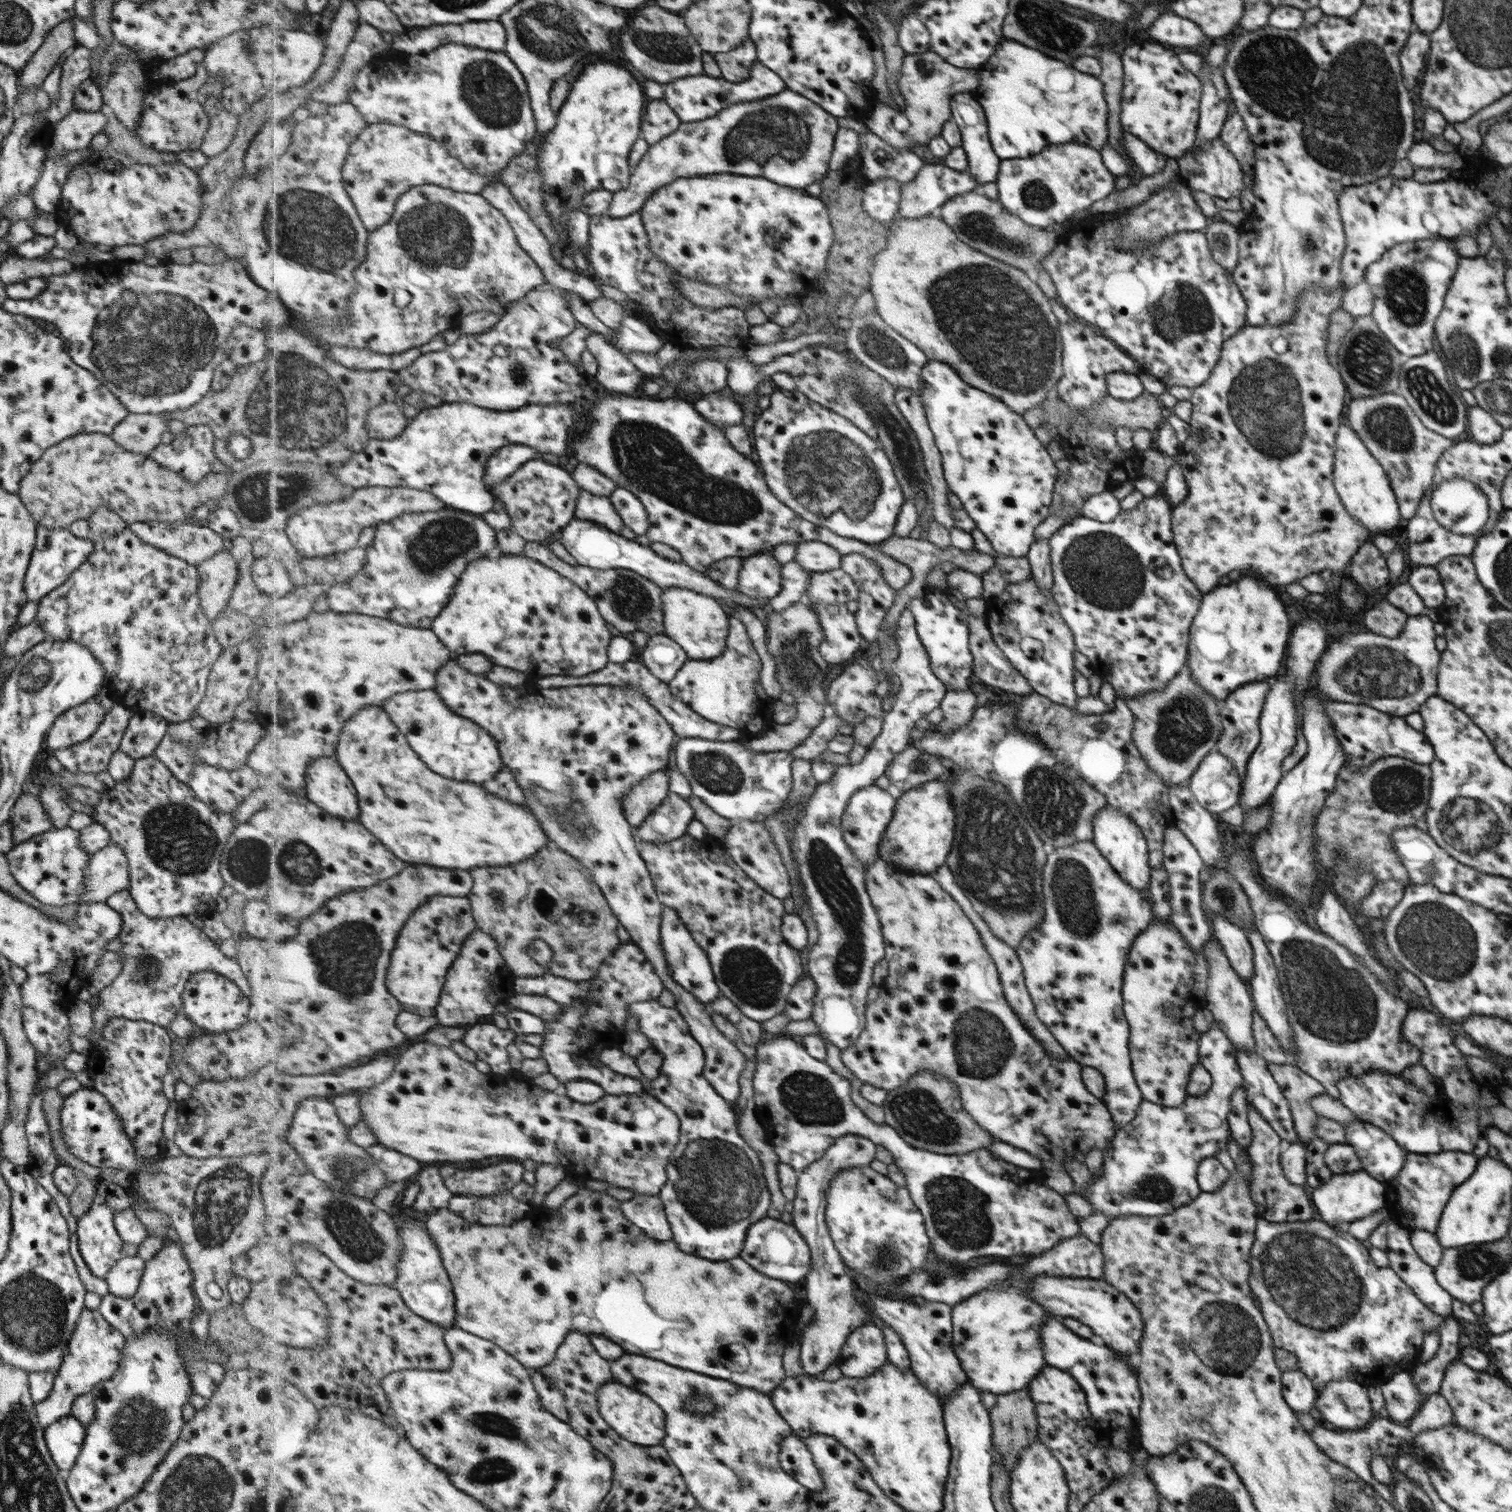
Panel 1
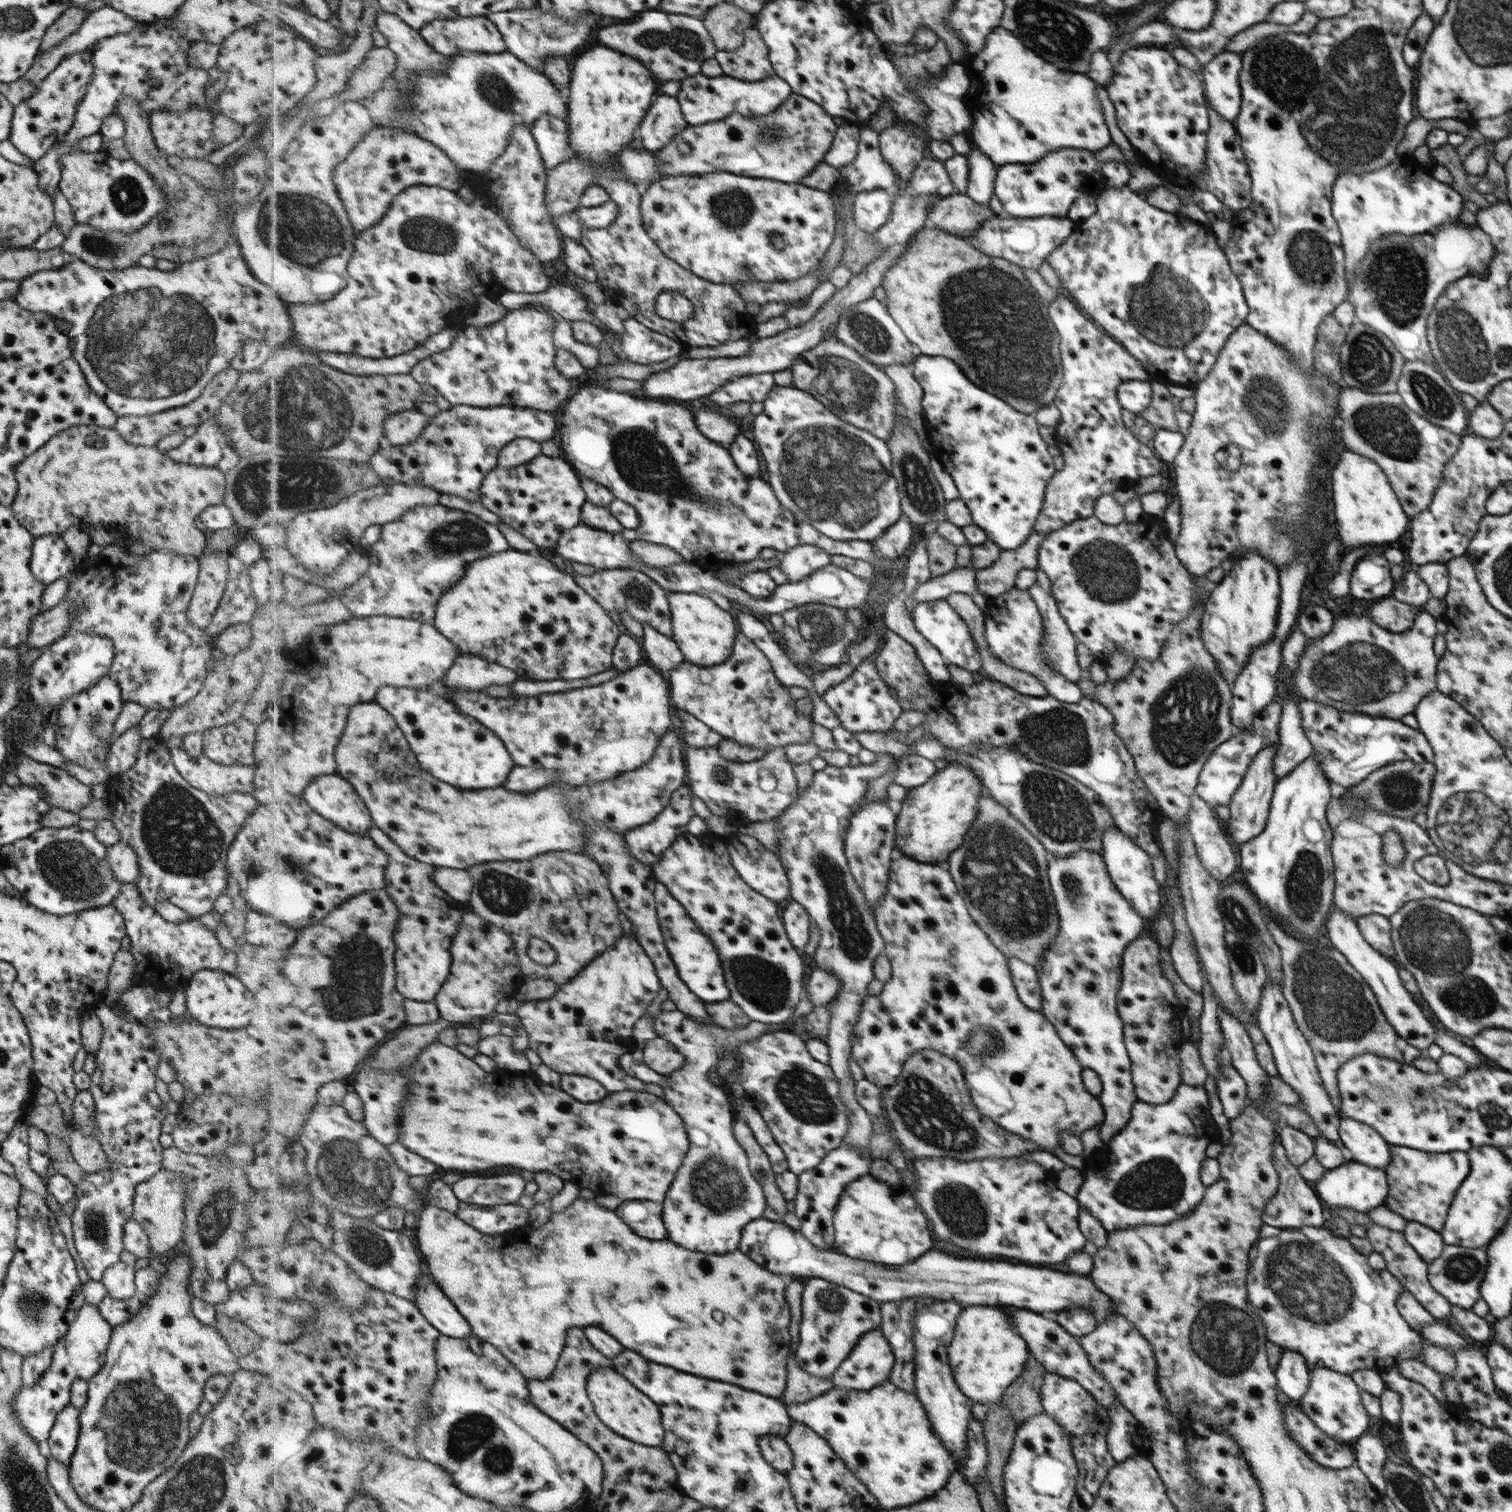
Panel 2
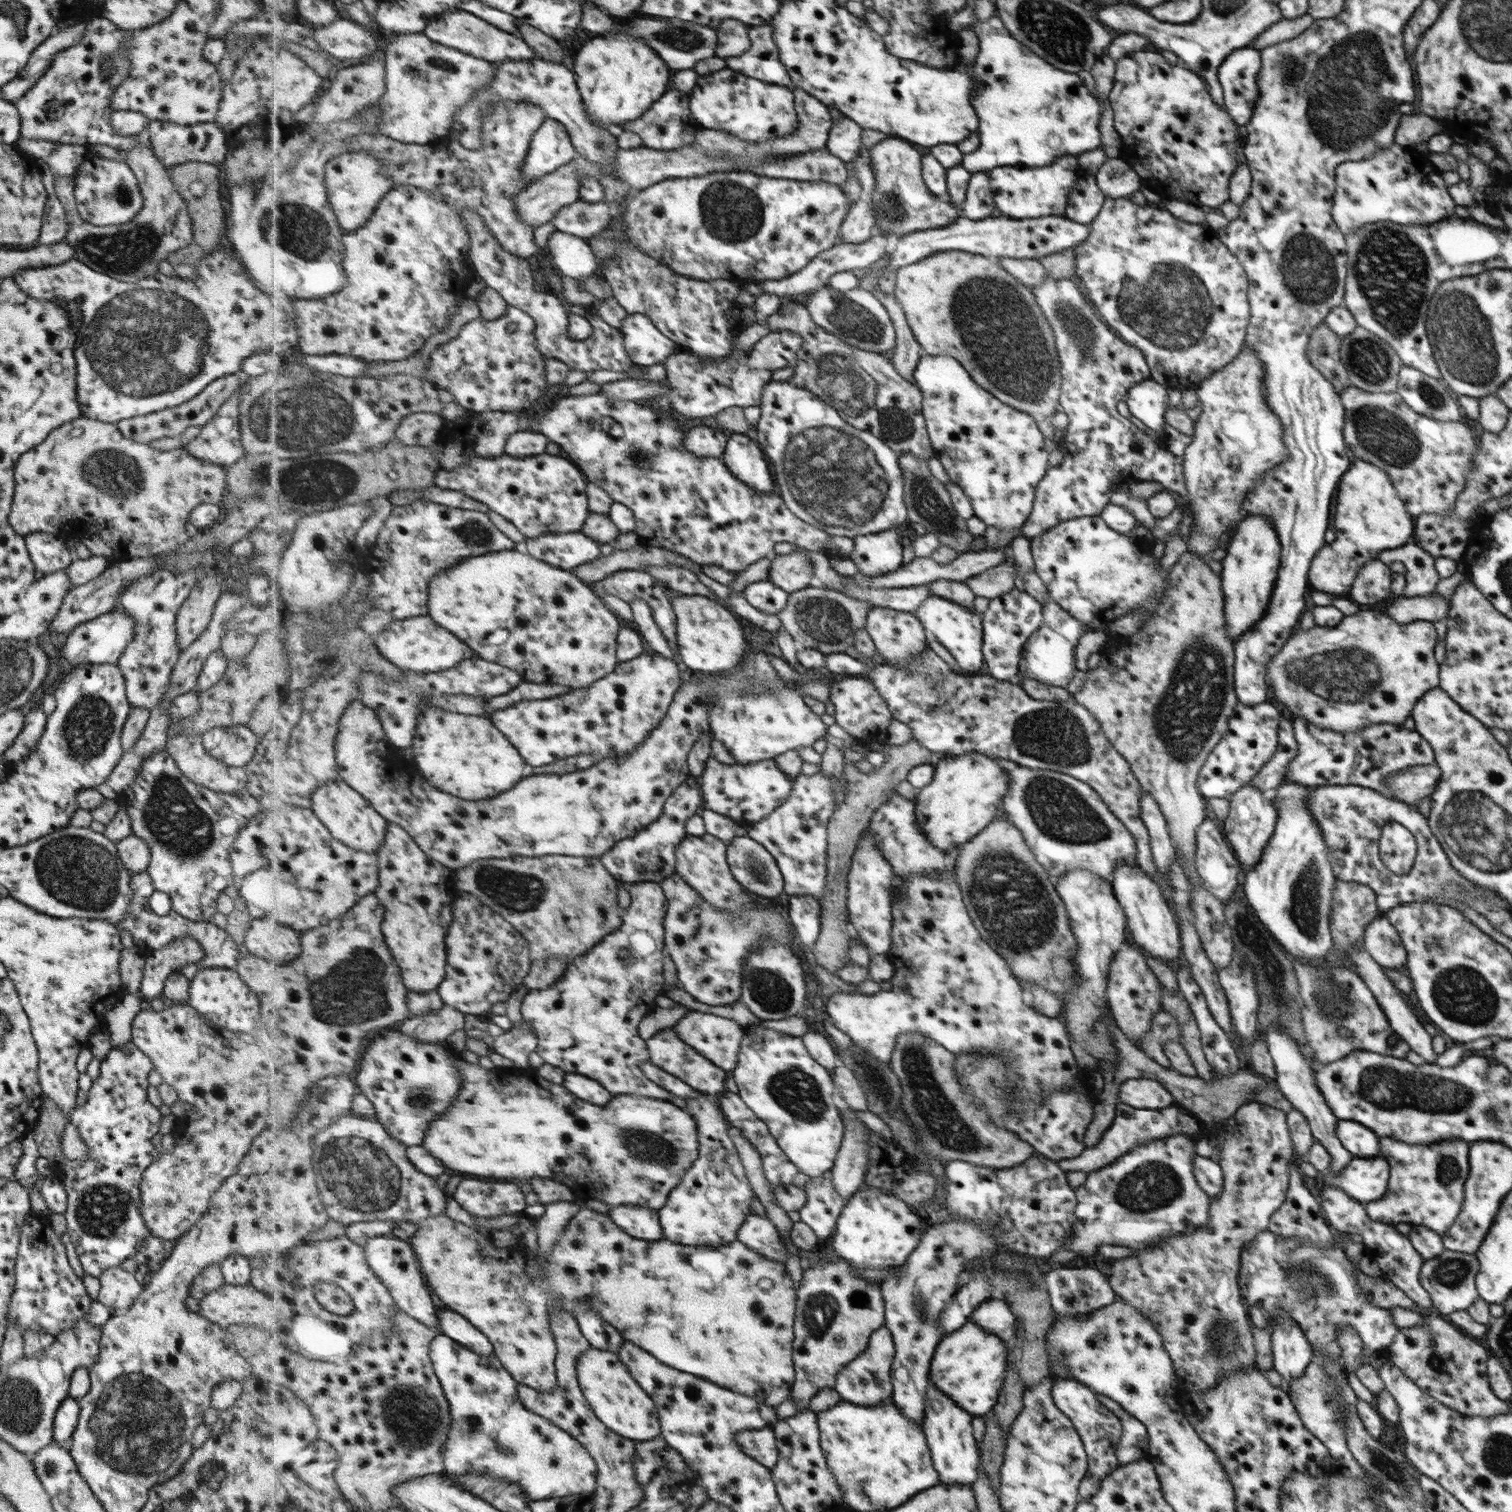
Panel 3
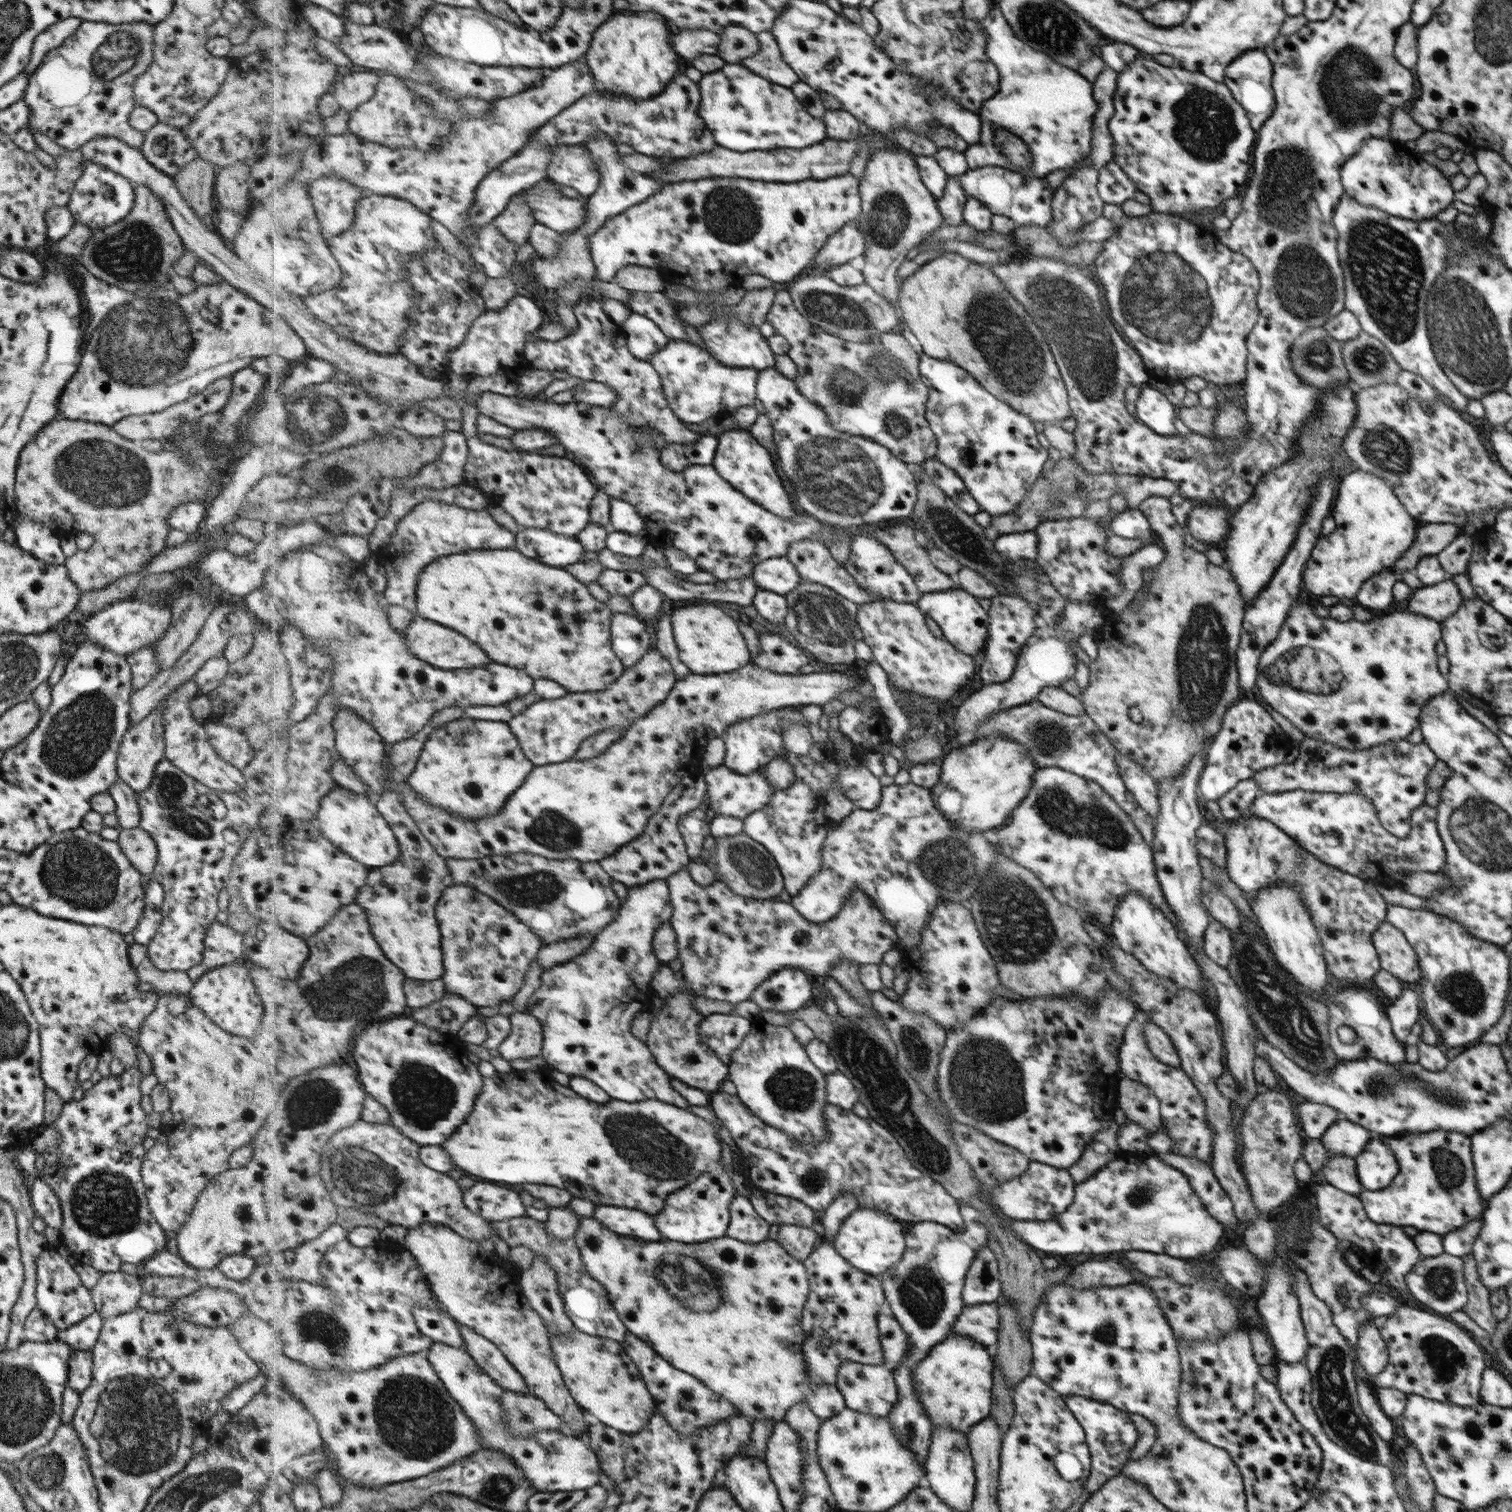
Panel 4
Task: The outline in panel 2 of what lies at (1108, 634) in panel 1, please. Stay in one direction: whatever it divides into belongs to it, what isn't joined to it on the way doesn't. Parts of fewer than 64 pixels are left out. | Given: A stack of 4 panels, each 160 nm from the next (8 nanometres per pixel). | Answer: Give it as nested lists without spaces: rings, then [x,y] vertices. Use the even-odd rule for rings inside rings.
[[[1093,515],[1069,522],[1069,524],[1065,524],[1062,528],[1058,528],[1057,531],[1052,531],[1045,535],[1045,540],[1039,546],[1036,566],[1047,576],[1052,596],[1059,610],[1058,613],[1062,616],[1067,628],[1070,628],[1070,631],[1076,638],[1076,642],[1084,644],[1083,646],[1089,650],[1089,654],[1092,654],[1100,663],[1104,663],[1104,659],[1115,650],[1126,653],[1134,662],[1139,658],[1143,658],[1143,660],[1157,660],[1157,656],[1161,654],[1161,648],[1167,642],[1172,628],[1188,615],[1197,597],[1197,589],[1193,585],[1192,575],[1177,561],[1173,545],[1167,541],[1167,529],[1165,529],[1163,516],[1143,516],[1141,520],[1135,521],[1135,523],[1127,523],[1125,521],[1125,525],[1105,525]]]

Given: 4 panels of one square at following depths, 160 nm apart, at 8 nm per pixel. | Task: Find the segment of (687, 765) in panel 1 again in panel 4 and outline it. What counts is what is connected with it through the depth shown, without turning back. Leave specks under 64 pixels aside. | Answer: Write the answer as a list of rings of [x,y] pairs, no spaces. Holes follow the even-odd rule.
[[[727,765],[711,767],[705,772],[708,782],[708,795],[710,799],[710,808],[716,815],[726,814],[737,818],[747,818],[755,811],[769,806],[773,801],[773,796],[777,794],[768,781],[765,767],[759,768],[751,774],[739,774],[729,768]]]

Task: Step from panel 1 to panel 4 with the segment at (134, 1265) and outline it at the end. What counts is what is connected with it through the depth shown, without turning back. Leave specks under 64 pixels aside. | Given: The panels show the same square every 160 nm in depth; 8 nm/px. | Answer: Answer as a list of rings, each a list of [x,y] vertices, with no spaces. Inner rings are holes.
[[[120,1271],[105,1272],[88,1291],[94,1310],[104,1321],[136,1307],[142,1295],[140,1275],[129,1276]]]

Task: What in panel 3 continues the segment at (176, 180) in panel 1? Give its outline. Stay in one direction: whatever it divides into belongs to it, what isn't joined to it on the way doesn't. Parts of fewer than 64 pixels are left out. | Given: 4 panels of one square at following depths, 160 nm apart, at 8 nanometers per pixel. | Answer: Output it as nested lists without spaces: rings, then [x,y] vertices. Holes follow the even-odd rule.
[[[88,154],[77,165],[72,180],[76,212],[81,220],[93,226],[120,226],[125,221],[131,220],[141,208],[142,196],[135,175],[123,160],[107,160]]]

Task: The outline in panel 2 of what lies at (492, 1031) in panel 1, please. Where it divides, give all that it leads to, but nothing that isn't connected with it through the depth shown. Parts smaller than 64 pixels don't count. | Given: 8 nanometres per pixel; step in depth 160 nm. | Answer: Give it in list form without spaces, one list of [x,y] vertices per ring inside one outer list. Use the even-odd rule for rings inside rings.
[[[499,1033],[496,1036],[481,1038],[477,1046],[480,1054],[491,1058],[497,1065],[498,1070],[504,1073],[518,1073],[532,1070],[527,1056],[523,1051],[513,1048],[513,1038]]]

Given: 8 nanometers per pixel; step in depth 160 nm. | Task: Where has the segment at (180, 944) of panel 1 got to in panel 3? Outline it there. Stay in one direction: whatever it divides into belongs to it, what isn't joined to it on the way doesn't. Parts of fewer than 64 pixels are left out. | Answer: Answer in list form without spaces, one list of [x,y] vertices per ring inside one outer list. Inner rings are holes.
[[[145,871],[131,875],[129,888],[132,892],[129,906],[127,907],[126,915],[120,920],[117,927],[129,932],[141,956],[149,956],[153,951],[159,950],[171,942],[197,941],[204,952],[201,960],[188,962],[185,966],[177,968],[176,972],[191,980],[195,973],[203,968],[221,967],[222,969],[233,970],[242,950],[239,946],[235,945],[235,942],[227,936],[223,929],[217,928],[217,926],[209,921],[195,922],[183,918],[173,910],[169,911],[165,916],[157,916],[148,905],[148,898],[154,891],[154,886]]]

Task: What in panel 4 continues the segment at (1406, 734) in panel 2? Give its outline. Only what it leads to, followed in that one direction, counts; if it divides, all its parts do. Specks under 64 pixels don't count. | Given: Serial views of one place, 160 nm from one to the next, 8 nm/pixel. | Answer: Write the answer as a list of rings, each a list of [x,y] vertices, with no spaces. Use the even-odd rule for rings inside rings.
[[[1305,736],[1292,752],[1296,757],[1291,763],[1279,763],[1252,776],[1259,794],[1288,791],[1359,793],[1371,801],[1384,829],[1398,839],[1408,836],[1410,814],[1414,808],[1424,804],[1426,776],[1438,762],[1436,753],[1428,745],[1423,742],[1413,744],[1405,738],[1365,750],[1345,750]]]

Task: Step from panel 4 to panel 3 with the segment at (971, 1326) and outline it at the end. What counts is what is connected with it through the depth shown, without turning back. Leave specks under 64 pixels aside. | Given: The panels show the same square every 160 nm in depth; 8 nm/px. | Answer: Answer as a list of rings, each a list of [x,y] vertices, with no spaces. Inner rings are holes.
[[[989,1298],[981,1303],[972,1312],[970,1321],[1006,1342],[1016,1336],[1016,1316],[1011,1306],[1001,1299]]]

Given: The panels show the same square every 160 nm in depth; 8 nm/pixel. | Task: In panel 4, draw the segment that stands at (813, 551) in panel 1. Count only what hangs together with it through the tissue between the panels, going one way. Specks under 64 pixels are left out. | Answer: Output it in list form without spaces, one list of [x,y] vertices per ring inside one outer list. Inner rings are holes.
[[[787,556],[765,560],[754,568],[755,583],[759,589],[789,595],[804,582],[796,564]]]

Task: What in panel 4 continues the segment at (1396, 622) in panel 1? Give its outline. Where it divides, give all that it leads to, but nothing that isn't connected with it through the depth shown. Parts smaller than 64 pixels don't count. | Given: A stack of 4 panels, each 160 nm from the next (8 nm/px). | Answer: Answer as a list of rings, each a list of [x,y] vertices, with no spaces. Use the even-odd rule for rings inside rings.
[[[1448,577],[1433,586],[1413,590],[1403,611],[1419,613],[1421,616],[1442,621],[1461,607],[1462,599],[1457,585]]]

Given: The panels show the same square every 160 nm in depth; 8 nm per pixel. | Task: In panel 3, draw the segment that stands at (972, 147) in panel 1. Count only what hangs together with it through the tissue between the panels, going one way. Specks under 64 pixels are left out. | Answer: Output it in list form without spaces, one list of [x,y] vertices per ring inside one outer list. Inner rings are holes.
[[[985,171],[971,173],[967,194],[959,206],[961,216],[969,220],[988,218],[995,202],[991,202],[992,192],[989,190],[989,174]]]

